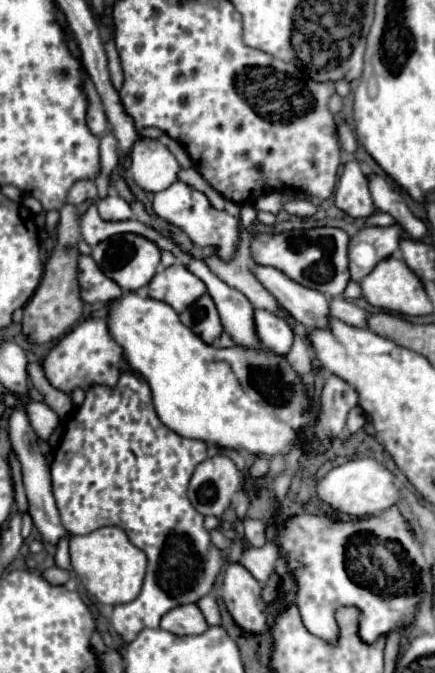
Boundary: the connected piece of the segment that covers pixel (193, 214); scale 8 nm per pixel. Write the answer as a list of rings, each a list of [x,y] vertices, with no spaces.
[[[176,181],[172,183],[168,189],[160,191],[154,195],[154,201],[152,201],[152,209],[158,217],[162,217],[164,221],[180,227],[190,239],[192,243],[196,243],[198,247],[206,247],[206,245],[216,245],[218,247],[218,255],[224,259],[224,261],[230,261],[234,255],[236,255],[236,249],[234,249],[234,243],[236,243],[236,237],[238,237],[238,219],[228,215],[226,211],[218,211],[210,205],[208,197],[196,189],[192,189],[190,185],[182,183],[182,181]]]

